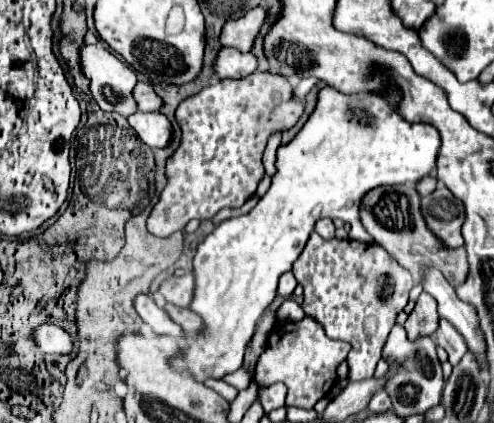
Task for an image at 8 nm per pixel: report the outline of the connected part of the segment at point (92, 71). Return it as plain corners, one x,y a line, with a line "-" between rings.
82,44
78,48
78,62
80,62
80,70
84,78
90,82
90,94
102,110
110,110
110,112
116,110
122,116
130,116
138,110
132,98
132,88
136,84
136,72
124,62
120,62
108,48
100,44

